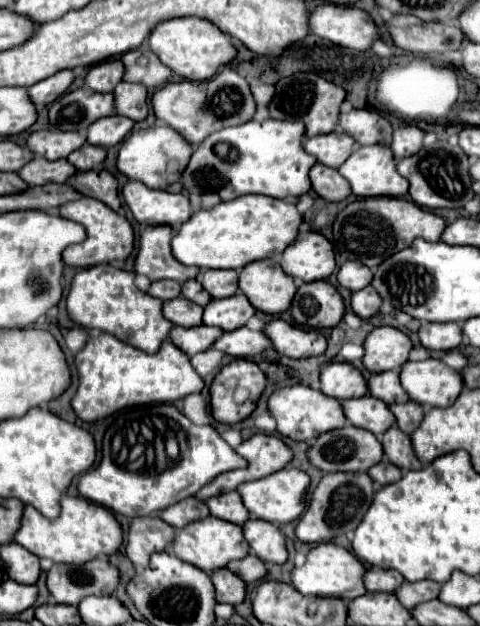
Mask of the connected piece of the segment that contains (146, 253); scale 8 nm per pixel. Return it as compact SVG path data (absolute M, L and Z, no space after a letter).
M146 226L140 232L140 250L136 256L136 274L146 274L152 282L156 280L192 280L198 278L200 268L188 268L172 256L170 240L176 234L174 226Z

